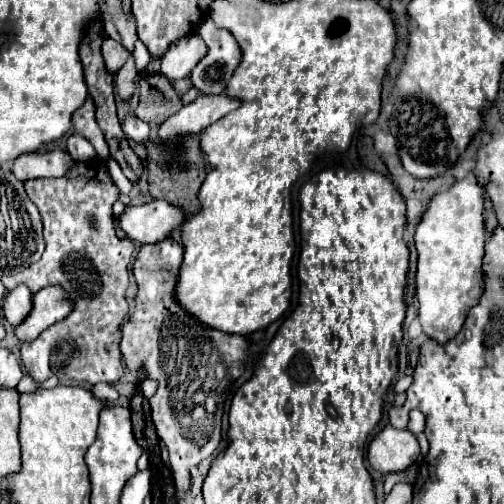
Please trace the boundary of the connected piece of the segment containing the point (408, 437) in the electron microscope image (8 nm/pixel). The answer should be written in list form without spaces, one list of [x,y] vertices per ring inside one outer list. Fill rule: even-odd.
[[[384,427],[368,445],[368,461],[376,471],[398,473],[420,457],[420,445],[412,431]]]

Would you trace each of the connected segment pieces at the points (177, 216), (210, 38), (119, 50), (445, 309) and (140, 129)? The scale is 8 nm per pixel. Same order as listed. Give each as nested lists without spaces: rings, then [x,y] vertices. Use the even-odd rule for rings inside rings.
[[[150,201],[138,207],[126,207],[118,217],[118,223],[130,239],[148,245],[170,237],[170,233],[180,227],[184,219],[182,209],[176,209],[166,201]]]
[[[204,19],[198,29],[200,37],[208,45],[208,55],[192,71],[192,83],[200,93],[224,93],[230,77],[240,65],[238,41],[228,29],[216,27],[212,19]]]
[[[104,37],[104,41],[102,41],[102,55],[104,55],[108,71],[112,71],[112,73],[118,71],[130,57],[128,49],[124,49],[124,45],[120,45],[118,41],[112,41],[110,37]]]
[[[470,173],[432,199],[414,233],[418,249],[418,315],[424,333],[438,343],[452,339],[462,329],[468,309],[480,299],[480,293],[484,293],[484,201],[484,187],[478,183],[478,177]]]
[[[128,113],[126,121],[124,121],[124,133],[126,133],[130,139],[134,139],[138,145],[144,147],[146,141],[148,141],[148,137],[150,137],[150,127],[148,127],[148,123],[140,121],[136,115]]]

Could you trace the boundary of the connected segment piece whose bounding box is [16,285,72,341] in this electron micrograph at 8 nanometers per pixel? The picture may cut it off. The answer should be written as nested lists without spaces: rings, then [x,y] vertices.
[[[48,285],[34,295],[34,307],[28,319],[16,327],[20,341],[34,341],[44,329],[72,313],[72,301],[60,285]]]

